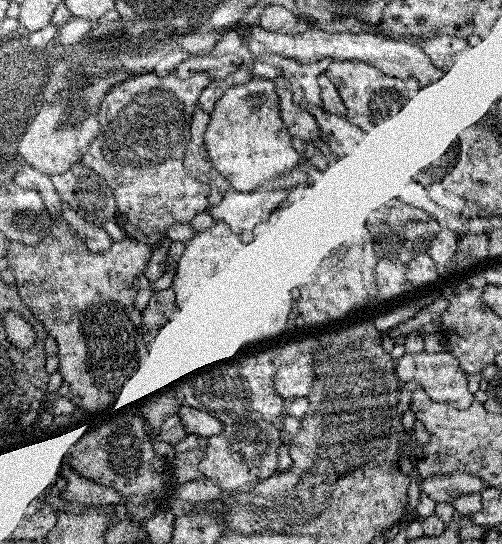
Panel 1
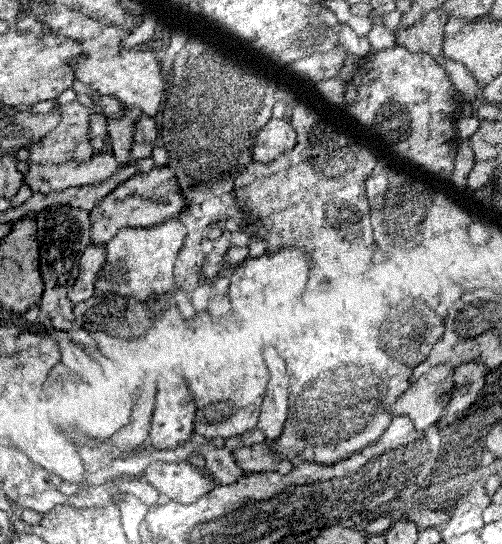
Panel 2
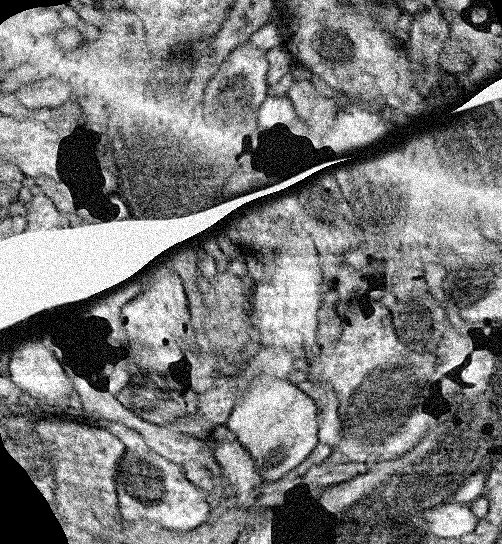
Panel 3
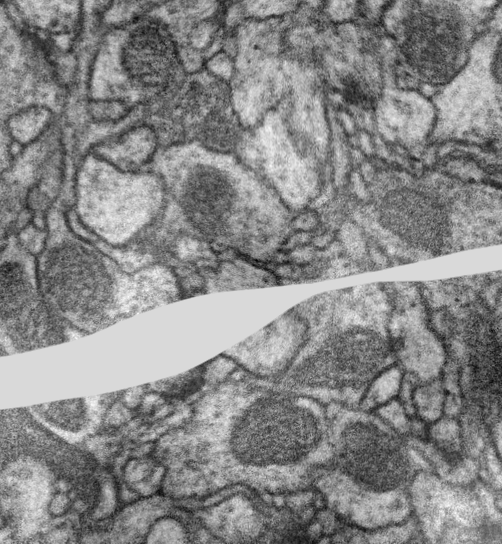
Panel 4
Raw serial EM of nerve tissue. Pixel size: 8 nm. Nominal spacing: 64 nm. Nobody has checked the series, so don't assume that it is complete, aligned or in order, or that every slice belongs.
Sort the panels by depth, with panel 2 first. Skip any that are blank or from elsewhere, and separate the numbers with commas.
2, 3, 1, 4

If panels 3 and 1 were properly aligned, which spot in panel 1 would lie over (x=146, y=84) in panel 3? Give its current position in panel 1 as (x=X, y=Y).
(x=334, y=495)

